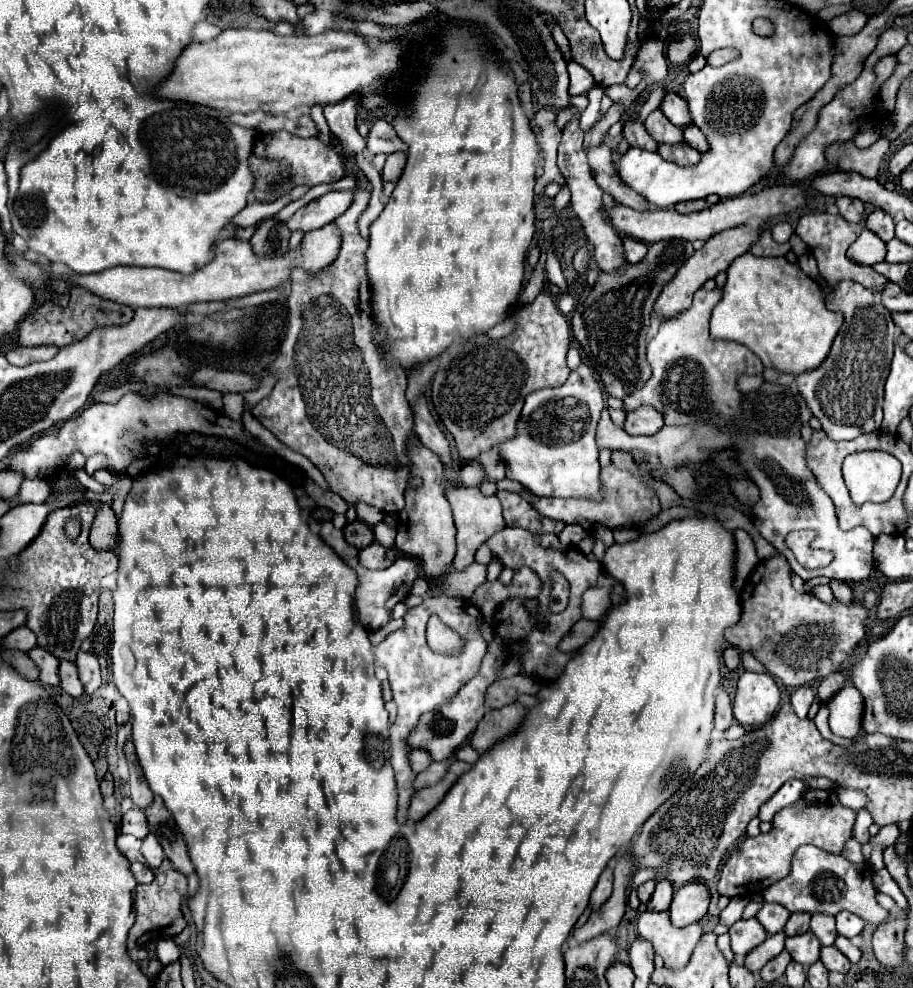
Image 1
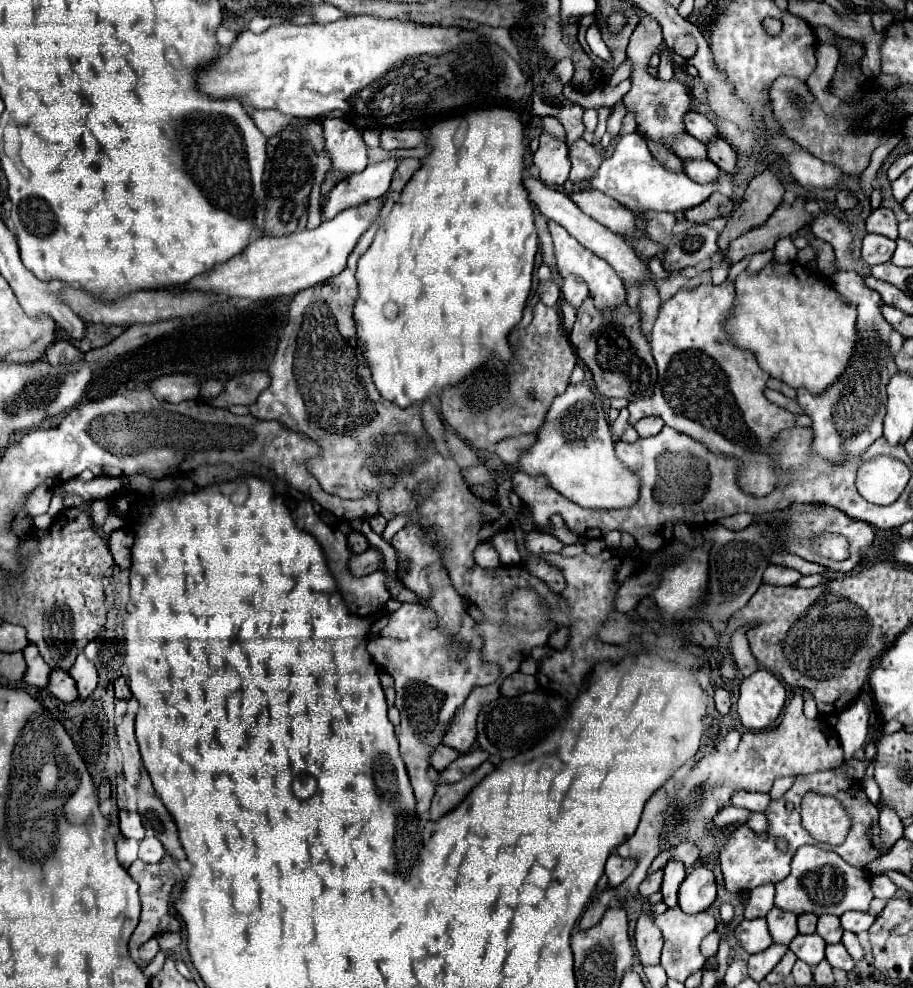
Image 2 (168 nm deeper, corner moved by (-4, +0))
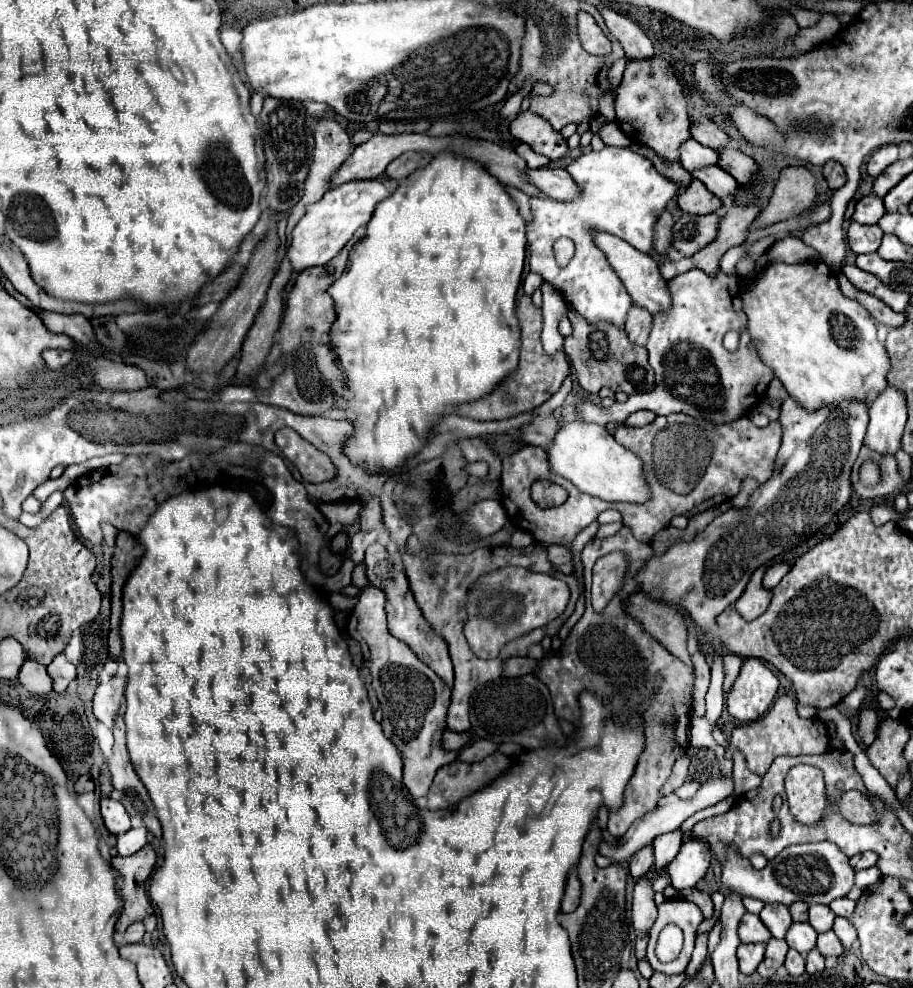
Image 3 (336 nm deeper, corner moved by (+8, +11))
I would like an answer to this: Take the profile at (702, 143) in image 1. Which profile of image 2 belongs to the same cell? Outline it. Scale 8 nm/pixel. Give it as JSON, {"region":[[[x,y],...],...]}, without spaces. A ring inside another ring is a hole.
{"region":[[[715,138],[715,140],[711,140],[707,144],[707,156],[723,172],[731,172],[731,168],[735,166],[735,152],[733,152],[733,148],[723,138]]]}

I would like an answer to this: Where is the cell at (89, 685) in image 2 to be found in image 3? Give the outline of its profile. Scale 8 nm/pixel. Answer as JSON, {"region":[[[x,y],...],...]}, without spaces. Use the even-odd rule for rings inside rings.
{"region":[[[57,655],[49,665],[47,665],[47,673],[53,679],[53,691],[55,693],[63,693],[67,689],[67,685],[75,679],[75,665],[69,663],[65,659],[65,655]]]}

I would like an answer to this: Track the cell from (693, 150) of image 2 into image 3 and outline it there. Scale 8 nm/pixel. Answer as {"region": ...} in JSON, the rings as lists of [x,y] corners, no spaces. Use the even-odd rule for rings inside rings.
{"region":[[[689,139],[683,143],[681,149],[681,165],[693,173],[697,169],[703,169],[707,165],[717,165],[719,163],[719,153],[713,149],[705,149],[701,143],[695,139]]]}

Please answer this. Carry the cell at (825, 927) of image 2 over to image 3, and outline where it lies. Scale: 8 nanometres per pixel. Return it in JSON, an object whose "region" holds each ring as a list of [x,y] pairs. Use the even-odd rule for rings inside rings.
{"region":[[[811,905],[809,907],[809,923],[817,933],[825,933],[833,927],[835,913],[829,909],[829,905]]]}

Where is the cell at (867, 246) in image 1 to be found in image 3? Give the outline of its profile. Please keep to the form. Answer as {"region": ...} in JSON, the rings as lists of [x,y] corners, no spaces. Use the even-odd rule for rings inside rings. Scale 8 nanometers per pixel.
{"region":[[[855,221],[847,231],[847,241],[855,255],[875,253],[881,245],[881,237],[883,237],[883,231],[877,225],[861,225]]]}

